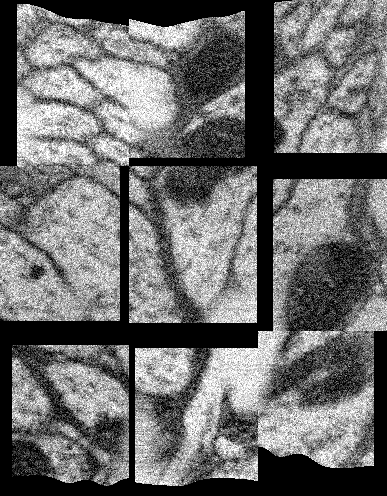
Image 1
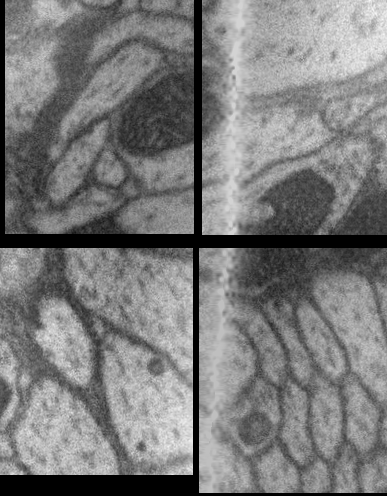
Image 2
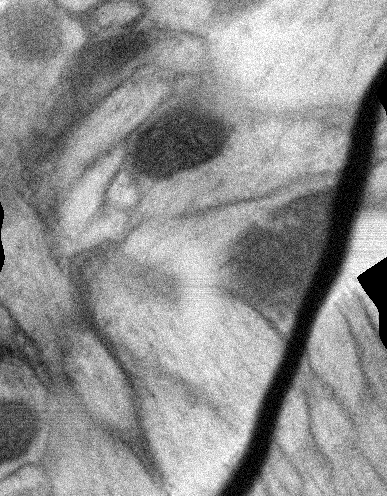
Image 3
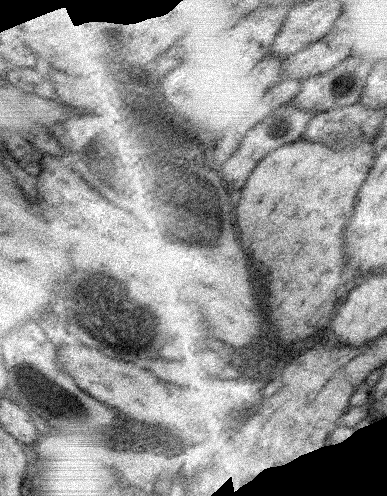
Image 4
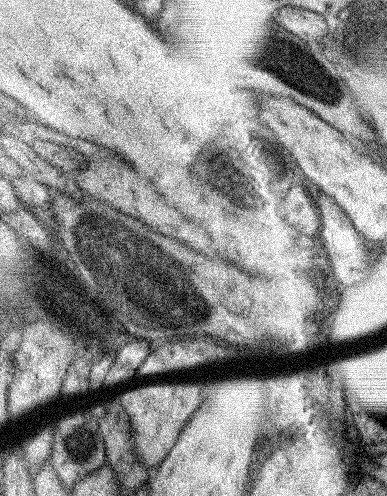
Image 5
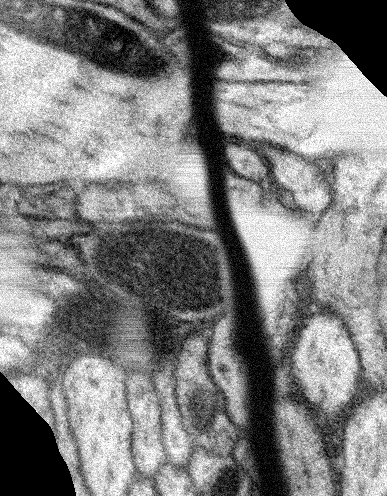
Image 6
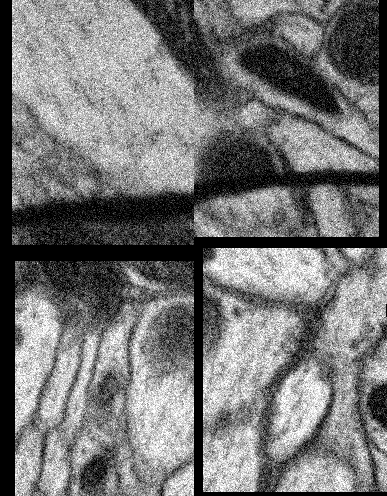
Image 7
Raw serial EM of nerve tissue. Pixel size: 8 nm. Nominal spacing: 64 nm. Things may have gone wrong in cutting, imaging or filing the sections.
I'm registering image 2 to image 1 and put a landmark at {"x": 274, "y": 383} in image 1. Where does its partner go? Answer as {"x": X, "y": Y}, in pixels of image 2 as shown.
{"x": 55, "y": 127}

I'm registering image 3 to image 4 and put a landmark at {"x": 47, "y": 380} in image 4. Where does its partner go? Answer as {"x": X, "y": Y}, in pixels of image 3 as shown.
{"x": 138, "y": 60}

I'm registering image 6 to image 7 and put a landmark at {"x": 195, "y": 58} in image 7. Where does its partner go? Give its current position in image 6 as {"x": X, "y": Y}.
{"x": 146, "y": 60}

